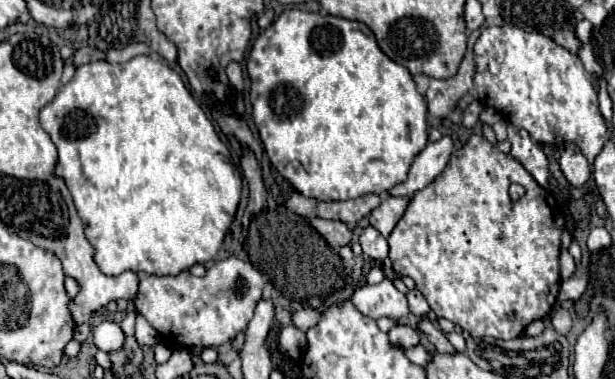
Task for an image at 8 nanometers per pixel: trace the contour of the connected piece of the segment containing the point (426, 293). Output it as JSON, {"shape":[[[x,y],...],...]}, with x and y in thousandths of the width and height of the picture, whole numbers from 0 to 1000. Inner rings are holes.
{"shape":[[[764,359],[764,369],[735,406],[735,417],[725,433],[728,443],[702,480],[696,485],[689,501],[676,507],[667,522],[667,538],[657,559],[657,570],[650,575],[650,586],[644,591],[644,602],[637,607],[637,617],[631,623],[631,649],[634,649],[634,686],[637,686],[637,707],[644,723],[650,728],[667,728],[676,744],[676,760],[686,770],[686,781],[696,792],[699,813],[709,823],[712,839],[725,839],[732,850],[738,850],[741,860],[748,860],[751,871],[761,871],[764,887],[780,892],[780,887],[800,887],[800,892],[813,892],[813,897],[833,897],[842,892],[849,881],[849,871],[875,839],[891,834],[891,823],[898,818],[907,765],[911,765],[911,697],[907,697],[907,675],[911,675],[911,617],[917,602],[917,570],[911,565],[907,549],[907,528],[885,496],[878,496],[872,485],[872,475],[865,475],[865,464],[839,427],[833,422],[829,406],[813,401],[810,391],[803,391],[787,359]],[[833,480],[842,480],[846,491],[852,491],[852,517],[842,528],[833,528],[826,512],[826,496]],[[826,823],[836,823],[839,839],[836,850],[826,850]]]}

